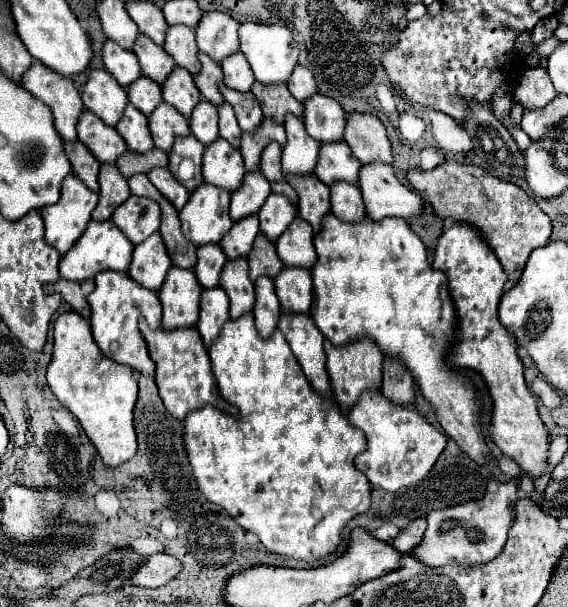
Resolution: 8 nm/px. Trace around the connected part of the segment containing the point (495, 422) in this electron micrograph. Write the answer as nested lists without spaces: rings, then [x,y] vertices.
[[[455,223],[447,229],[437,243],[433,269],[447,275],[449,295],[457,309],[457,339],[447,353],[447,361],[453,367],[477,371],[493,399],[493,415],[489,433],[495,445],[511,459],[519,463],[533,479],[545,471],[549,437],[543,421],[537,413],[537,399],[529,391],[523,377],[523,363],[517,357],[515,335],[499,321],[499,301],[503,297],[503,285],[507,275],[499,265],[483,237],[469,225]]]

